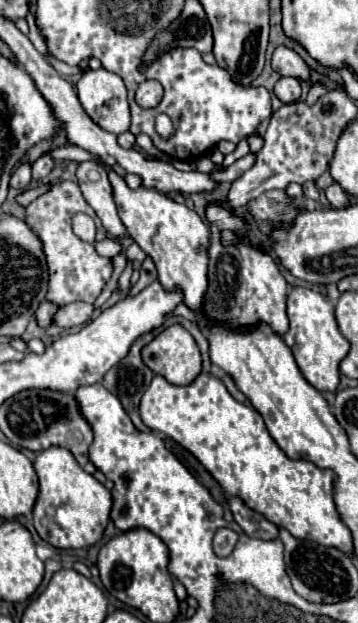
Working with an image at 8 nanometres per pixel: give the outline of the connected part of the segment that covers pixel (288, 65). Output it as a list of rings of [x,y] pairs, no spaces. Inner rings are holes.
[[[286,46],[276,48],[276,52],[272,56],[272,68],[280,76],[290,76],[300,82],[310,82],[310,70],[308,70],[306,62],[294,50],[290,50]]]

